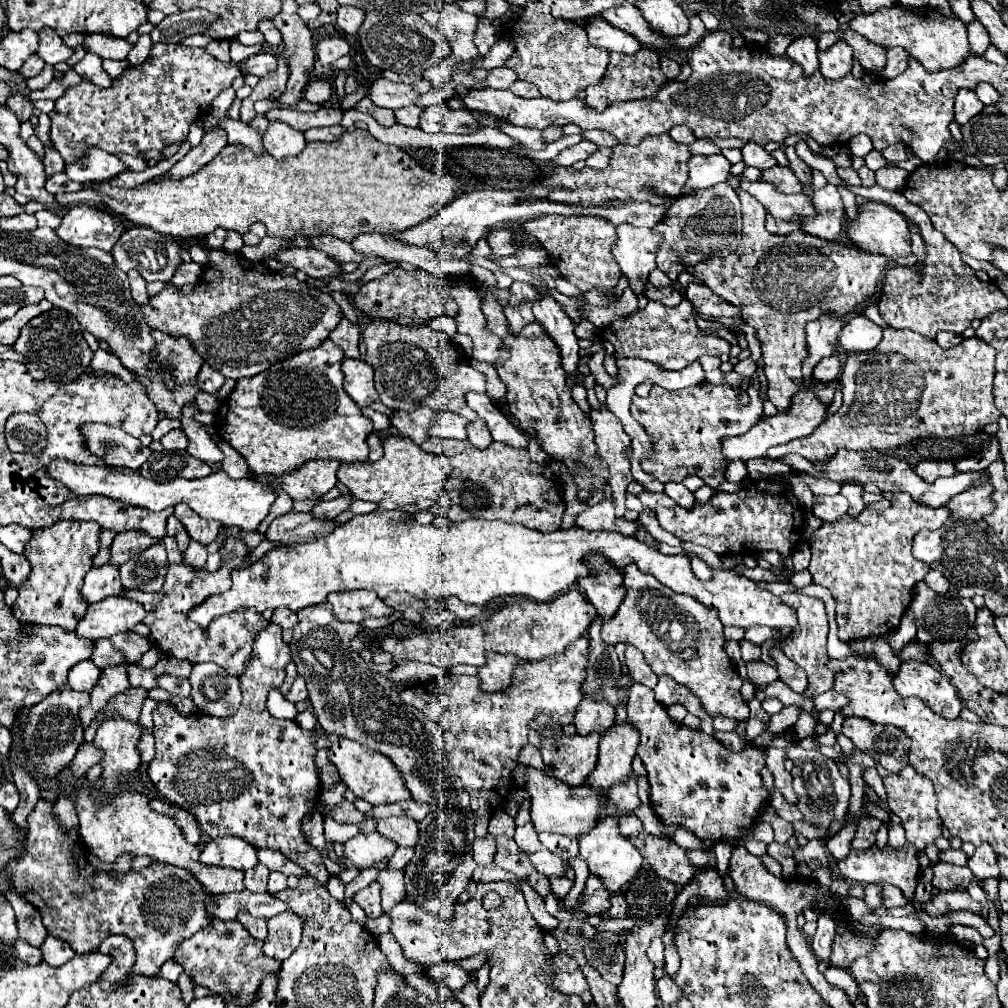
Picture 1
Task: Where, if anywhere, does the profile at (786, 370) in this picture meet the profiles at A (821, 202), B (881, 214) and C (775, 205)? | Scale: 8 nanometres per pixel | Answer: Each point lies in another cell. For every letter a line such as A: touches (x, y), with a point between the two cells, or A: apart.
A: touches (818, 236)
B: touches (873, 253)
C: touches (753, 197)

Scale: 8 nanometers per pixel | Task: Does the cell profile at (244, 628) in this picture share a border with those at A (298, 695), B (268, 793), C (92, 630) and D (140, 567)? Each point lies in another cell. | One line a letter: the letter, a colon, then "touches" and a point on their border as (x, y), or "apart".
A: apart
B: touches (251, 649)
C: touches (138, 602)
D: touches (150, 592)

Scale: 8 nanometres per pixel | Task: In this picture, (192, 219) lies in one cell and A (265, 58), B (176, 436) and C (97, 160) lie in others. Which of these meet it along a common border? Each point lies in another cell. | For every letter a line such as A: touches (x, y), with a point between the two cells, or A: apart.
A: apart
B: apart
C: touches (100, 180)

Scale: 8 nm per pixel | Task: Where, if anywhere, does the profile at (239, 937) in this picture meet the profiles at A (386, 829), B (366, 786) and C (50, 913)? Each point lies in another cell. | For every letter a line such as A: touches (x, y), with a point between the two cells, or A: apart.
A: apart
B: apart
C: touches (191, 936)

